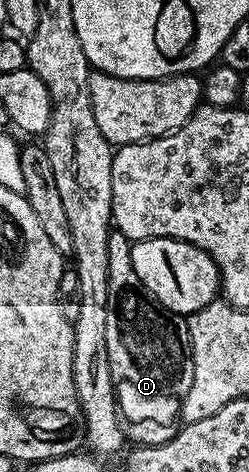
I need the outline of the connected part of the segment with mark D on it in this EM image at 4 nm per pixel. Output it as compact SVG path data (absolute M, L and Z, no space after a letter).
M112 232L109 239L109 319L105 342L109 346L109 371L113 375L115 399L119 402L122 420L128 426L135 425L129 429L130 440L132 437L140 446L163 445L175 437L183 400L185 395L189 395L189 387L193 387L191 336L187 317L182 313L169 311L169 307L156 301L149 287L145 287L145 283L137 279L133 271L131 246L132 242L125 235Z

